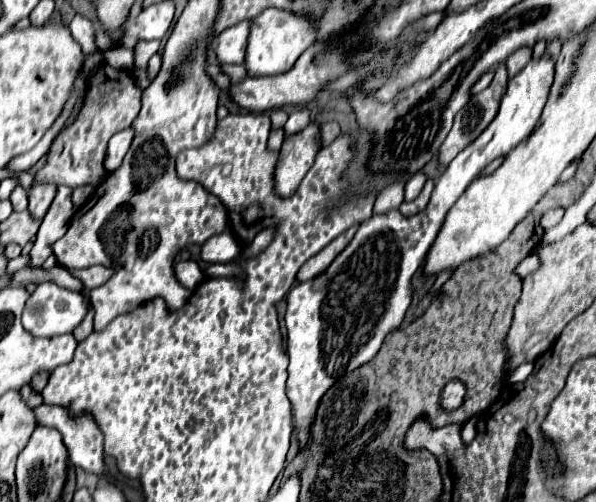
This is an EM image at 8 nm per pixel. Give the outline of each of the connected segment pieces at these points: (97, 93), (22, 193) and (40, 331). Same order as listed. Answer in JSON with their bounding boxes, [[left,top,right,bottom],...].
[[35,63,143,187],[11,187,29,211],[23,283,91,339]]

